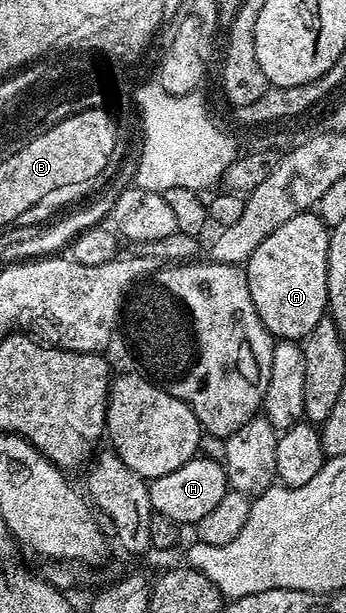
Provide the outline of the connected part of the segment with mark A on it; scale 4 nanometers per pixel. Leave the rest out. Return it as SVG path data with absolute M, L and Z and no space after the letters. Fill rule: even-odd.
M307 211L297 213L288 223L276 227L268 239L252 251L252 255L246 260L244 272L248 279L248 291L252 291L252 303L256 307L256 315L264 323L264 327L271 337L283 341L301 342L302 338L320 323L322 317L327 316L328 306L328 247L330 246L330 229L318 217L317 212Z

